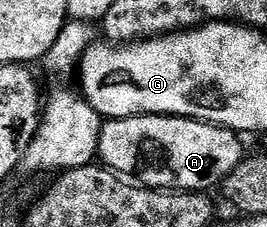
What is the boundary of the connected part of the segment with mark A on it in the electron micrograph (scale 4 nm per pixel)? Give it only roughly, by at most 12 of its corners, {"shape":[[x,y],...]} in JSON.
{"shape":[[188,116],[101,127],[103,167],[204,192],[245,160],[241,133]]}

